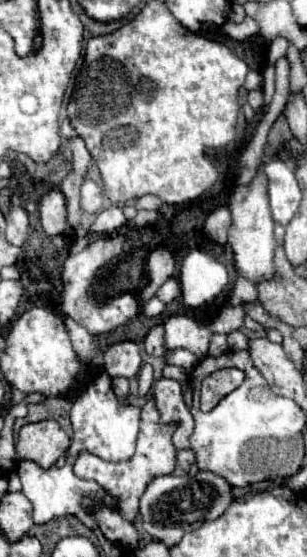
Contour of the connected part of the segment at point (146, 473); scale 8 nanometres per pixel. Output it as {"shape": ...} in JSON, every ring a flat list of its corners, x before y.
{"shape":[[150,396,142,408,142,422,140,422,140,436,138,436,138,446,136,454,130,460,124,462,104,462,102,458,90,454,90,452,80,452,76,458,76,474,84,480,98,480,108,492,116,492,120,496,120,514,126,520,136,518,136,508,140,500,140,492,144,492,144,484,152,480,152,476,162,476,162,474,172,474,176,466,176,448,172,444,172,434,176,430,176,424,162,424,160,422,160,412,154,404,154,396]]}

